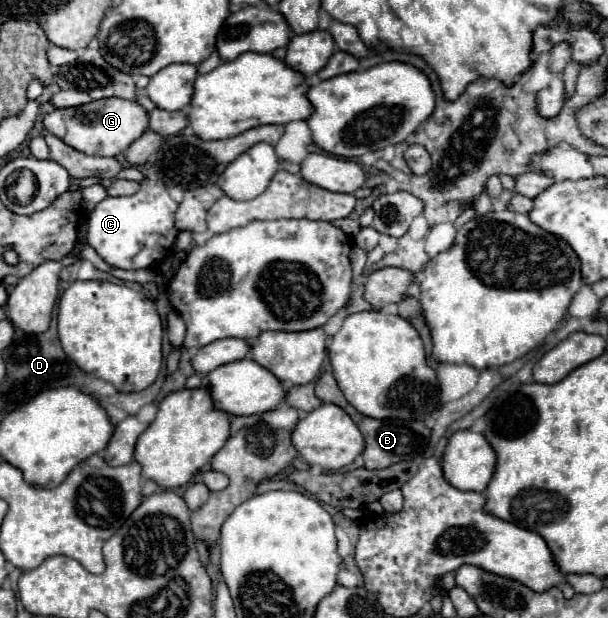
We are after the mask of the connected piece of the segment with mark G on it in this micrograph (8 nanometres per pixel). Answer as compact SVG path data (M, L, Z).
M105 98L83 104L79 108L53 110L43 118L43 124L51 134L55 134L57 138L61 138L79 152L95 156L117 156L125 152L149 128L149 114L135 100Z

